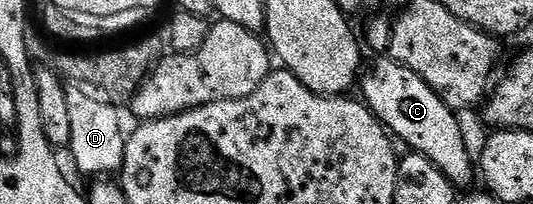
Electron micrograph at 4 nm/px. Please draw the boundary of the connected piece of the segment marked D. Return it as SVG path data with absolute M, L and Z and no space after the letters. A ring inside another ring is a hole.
M79 85L68 86L67 96L69 97L69 130L73 133L69 152L71 151L71 159L75 162L76 169L83 175L95 175L93 177L111 177L114 176L114 171L115 174L122 172L127 140L123 123L119 120L120 108L96 97L90 90Z

